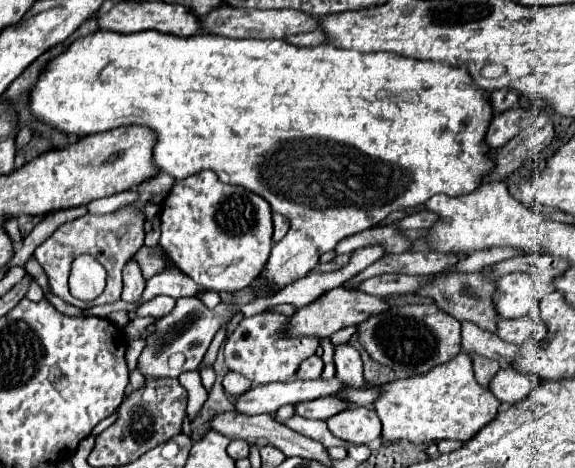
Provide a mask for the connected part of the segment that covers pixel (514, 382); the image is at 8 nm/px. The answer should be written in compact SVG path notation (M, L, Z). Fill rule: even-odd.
M504 367L498 371L498 375L494 377L494 383L490 383L490 391L494 393L494 397L506 405L514 405L520 403L522 399L526 399L526 395L538 387L540 379L536 375L522 375L518 371L514 371L512 367Z

